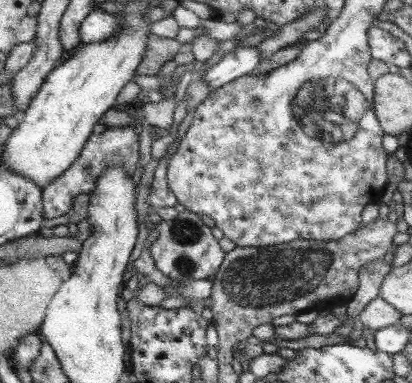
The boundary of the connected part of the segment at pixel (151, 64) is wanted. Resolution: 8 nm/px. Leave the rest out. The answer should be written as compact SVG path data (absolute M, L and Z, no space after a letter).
M152 33L152 39L148 39L148 51L144 53L144 63L140 63L140 75L157 75L162 65L173 60L183 49L177 39L158 37Z

